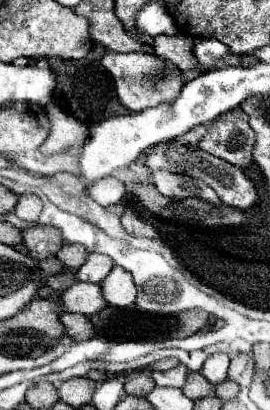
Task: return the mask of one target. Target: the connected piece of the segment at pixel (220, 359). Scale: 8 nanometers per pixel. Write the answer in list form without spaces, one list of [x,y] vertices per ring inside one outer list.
[[[215,353],[203,363],[201,373],[209,383],[217,385],[227,379],[227,369],[229,369],[229,357],[225,353]]]

